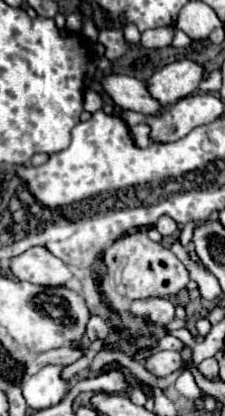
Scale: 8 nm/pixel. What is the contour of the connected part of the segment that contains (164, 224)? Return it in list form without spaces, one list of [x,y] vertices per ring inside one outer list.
[[[160,217],[160,221],[156,221],[156,225],[154,225],[154,227],[158,229],[158,233],[160,233],[160,235],[170,235],[170,237],[178,231],[176,221],[172,221],[172,217]]]

